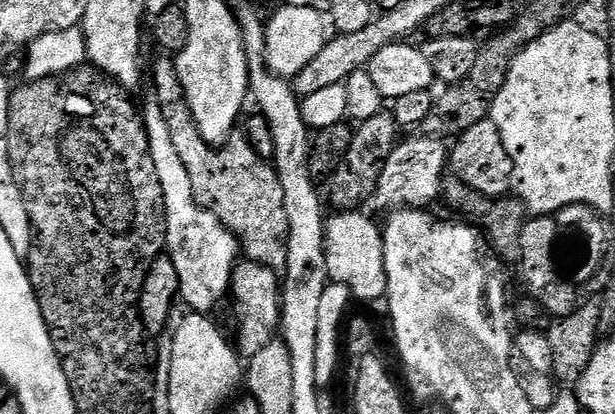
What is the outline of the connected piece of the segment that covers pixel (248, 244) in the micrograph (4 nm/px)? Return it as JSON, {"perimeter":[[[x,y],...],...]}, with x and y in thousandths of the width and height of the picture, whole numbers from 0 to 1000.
{"perimeter":[[[265,143],[272,145],[259,145],[252,155],[252,203],[259,210],[255,239],[275,295],[281,353],[288,372],[294,372],[294,391],[301,391],[301,411],[307,411],[317,483],[377,560],[403,630],[446,652],[465,650],[470,527],[463,517],[463,469],[446,394],[426,386],[398,333],[377,333],[354,362],[337,348],[333,333],[327,333],[327,314],[320,314],[304,239],[298,232],[298,210],[285,176],[285,145]]]}

